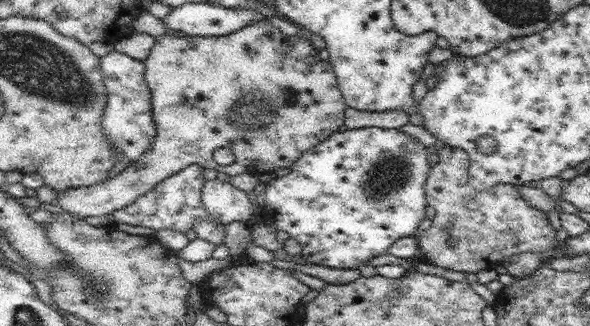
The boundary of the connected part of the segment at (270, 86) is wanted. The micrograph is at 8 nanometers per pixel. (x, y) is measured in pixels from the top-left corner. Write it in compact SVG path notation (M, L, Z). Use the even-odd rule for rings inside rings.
M266 17L220 37L172 37L172 33L166 33L154 41L144 65L146 83L152 93L156 141L138 161L132 161L126 169L120 167L114 179L94 187L76 187L60 193L58 207L62 211L80 217L114 215L188 165L214 169L216 173L224 173L228 177L244 173L252 177L276 173L292 167L292 163L308 149L326 141L332 133L338 133L340 125L344 125L348 105L340 93L332 65L318 59L318 49L314 49L306 37L286 37L270 25ZM218 147L228 147L232 151L234 161L230 165L216 165L212 151Z

